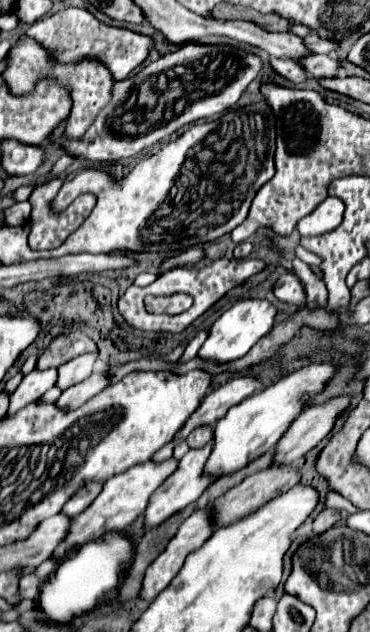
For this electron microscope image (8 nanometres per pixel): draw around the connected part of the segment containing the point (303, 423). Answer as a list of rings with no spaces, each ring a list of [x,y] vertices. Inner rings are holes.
[[[335,398],[323,406],[313,406],[295,418],[295,424],[287,430],[287,436],[275,446],[273,462],[291,464],[315,448],[333,428],[339,414],[349,406],[349,398]]]

